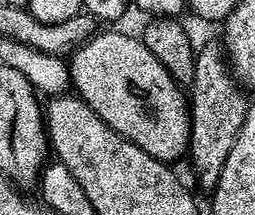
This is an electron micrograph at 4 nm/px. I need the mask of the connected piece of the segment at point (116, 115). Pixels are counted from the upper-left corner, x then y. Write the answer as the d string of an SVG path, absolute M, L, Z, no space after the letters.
M117 28L102 29L105 30L102 34L100 34L100 32L94 33L92 36L86 38L85 41L73 51L67 62L72 89L76 91L79 97L82 98L116 134L122 134L128 142L135 143L139 148L143 148L143 152L155 156L161 162L166 164L176 163L176 158L179 157L181 153L184 155L189 149L189 103L187 101L186 91L181 91L184 89L170 76L167 72L167 68L163 68L163 64L159 64L159 60L155 60L155 56L152 52L141 43L140 37L133 35L132 38L129 34L120 34L119 31L113 29Z

